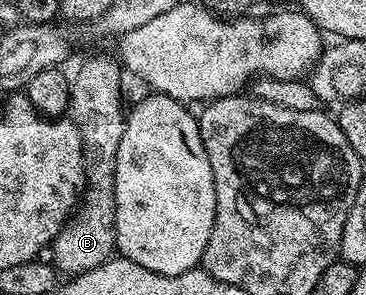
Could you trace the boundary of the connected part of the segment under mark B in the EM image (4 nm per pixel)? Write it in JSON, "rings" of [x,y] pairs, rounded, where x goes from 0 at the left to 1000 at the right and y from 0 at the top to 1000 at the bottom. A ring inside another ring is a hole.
{"rings":[[[265,190],[257,203],[243,203],[221,234],[213,237],[210,258],[205,244],[205,295],[199,298],[199,349],[194,356],[194,400],[208,410],[221,444],[221,464],[227,468],[227,495],[232,498],[232,607],[238,614],[235,641],[227,654],[227,675],[216,695],[216,715],[191,742],[189,756],[169,773],[164,793],[148,807],[139,831],[139,892],[158,925],[180,929],[189,942],[230,932],[232,922],[249,922],[281,902],[295,881],[311,878],[320,854],[320,780],[314,773],[314,556],[320,549],[320,512],[325,508],[325,481],[336,481],[336,441],[342,437],[342,410],[347,403],[347,366],[331,356],[331,258],[336,261],[336,231],[317,200],[295,203],[287,190]]]}

